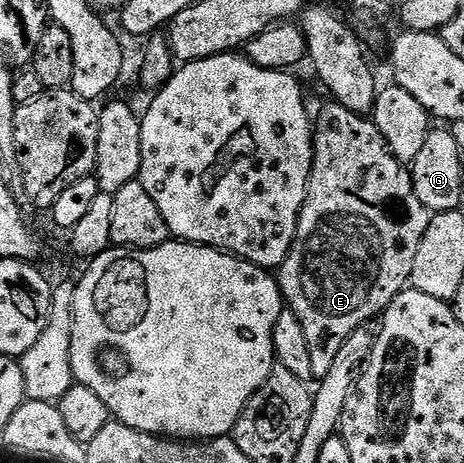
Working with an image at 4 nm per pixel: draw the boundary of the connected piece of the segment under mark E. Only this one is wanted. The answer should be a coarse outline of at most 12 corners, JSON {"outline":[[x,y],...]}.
{"outline":[[315,113],[279,267],[320,379],[410,284],[430,211],[368,116]]}

